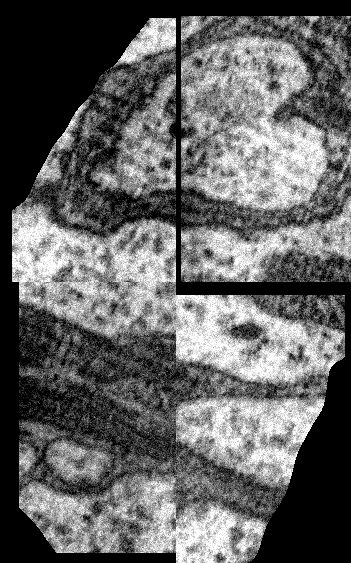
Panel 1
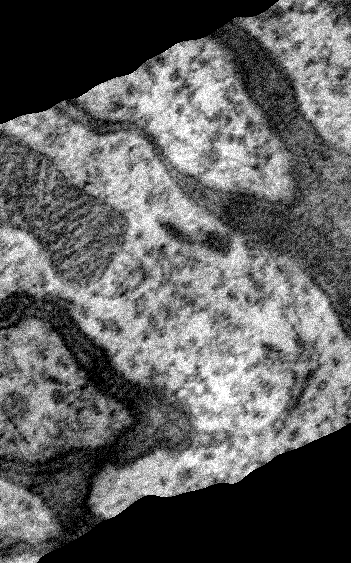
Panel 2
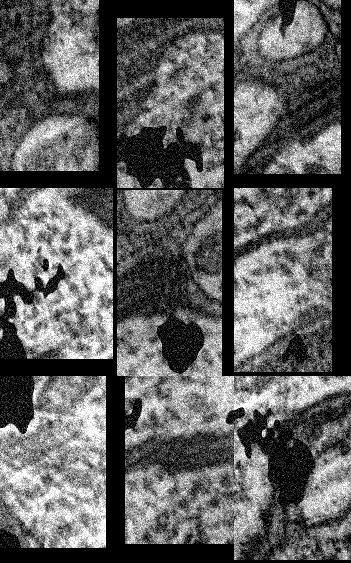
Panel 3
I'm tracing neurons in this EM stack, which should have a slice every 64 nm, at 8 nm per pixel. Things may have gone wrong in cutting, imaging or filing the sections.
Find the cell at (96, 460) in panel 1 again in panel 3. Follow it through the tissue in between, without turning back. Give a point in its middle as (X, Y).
(299, 27)

